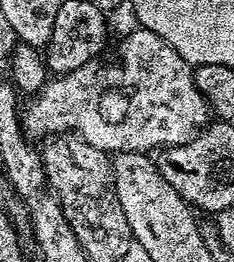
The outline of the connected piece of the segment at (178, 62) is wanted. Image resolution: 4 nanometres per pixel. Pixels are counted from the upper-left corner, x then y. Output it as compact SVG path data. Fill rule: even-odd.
M142 27L135 30L119 45L119 65L99 65L98 60L90 61L87 65L77 67L77 71L69 71L52 76L36 93L30 94L22 102L21 120L23 131L28 138L43 137L50 139L60 133L77 133L85 139L85 143L97 145L102 153L145 153L166 149L169 145L183 145L192 141L207 128L212 112L207 106L207 100L197 91L197 83L192 66L188 65L173 47L161 35L153 35L153 31ZM110 85L120 85L127 89L127 97L131 100L131 109L139 116L136 125L107 125L107 117L103 114L103 96Z

